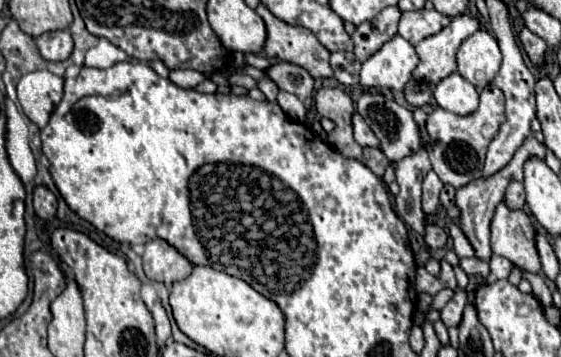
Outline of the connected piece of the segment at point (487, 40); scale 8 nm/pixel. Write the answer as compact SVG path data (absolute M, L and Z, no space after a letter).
M487 31L467 37L457 51L457 71L479 91L487 87L501 67L501 51L497 39Z

